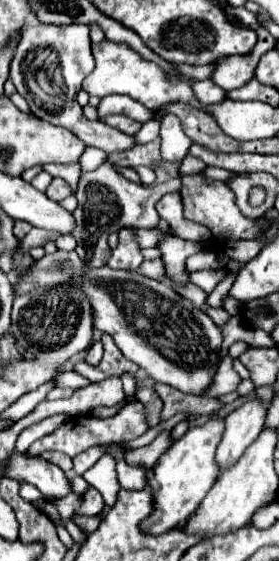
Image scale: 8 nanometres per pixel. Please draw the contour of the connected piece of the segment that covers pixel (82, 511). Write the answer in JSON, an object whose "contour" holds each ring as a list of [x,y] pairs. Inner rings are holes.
{"contour":[[[89,487],[85,493],[83,493],[83,501],[81,501],[81,507],[75,511],[75,515],[81,515],[81,517],[95,517],[103,511],[105,503],[103,503],[103,497],[101,493],[95,489],[95,487]]]}

